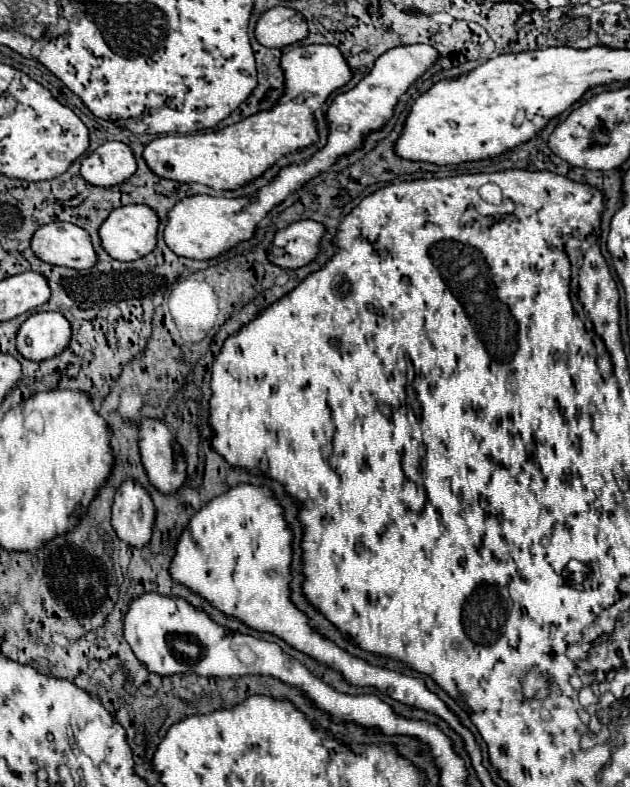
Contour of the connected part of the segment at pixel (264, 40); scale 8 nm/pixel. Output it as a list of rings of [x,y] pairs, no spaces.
[[[277,6],[267,10],[255,28],[255,38],[267,48],[285,48],[307,36],[305,18],[291,8]]]

